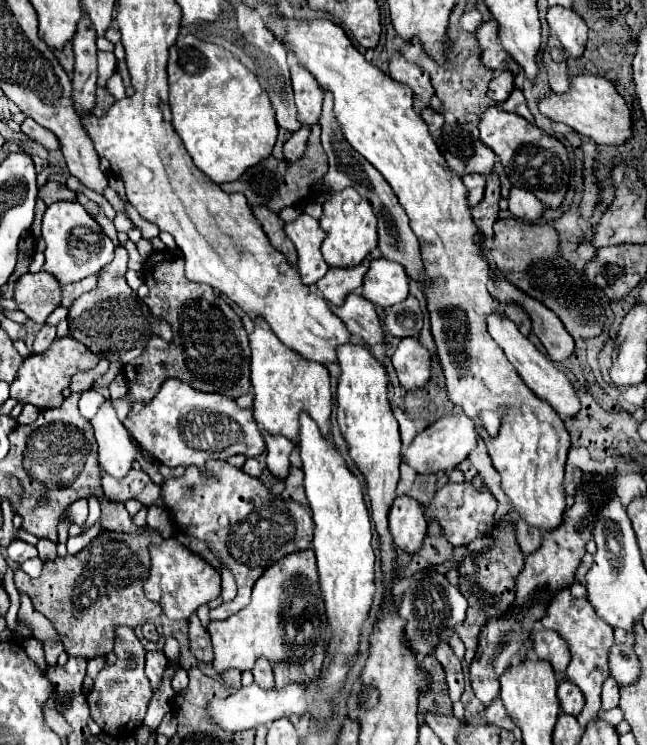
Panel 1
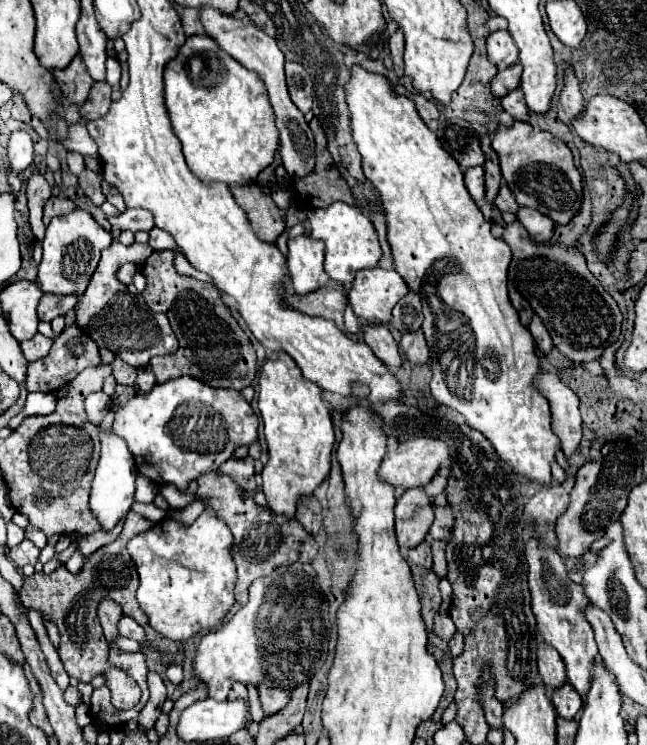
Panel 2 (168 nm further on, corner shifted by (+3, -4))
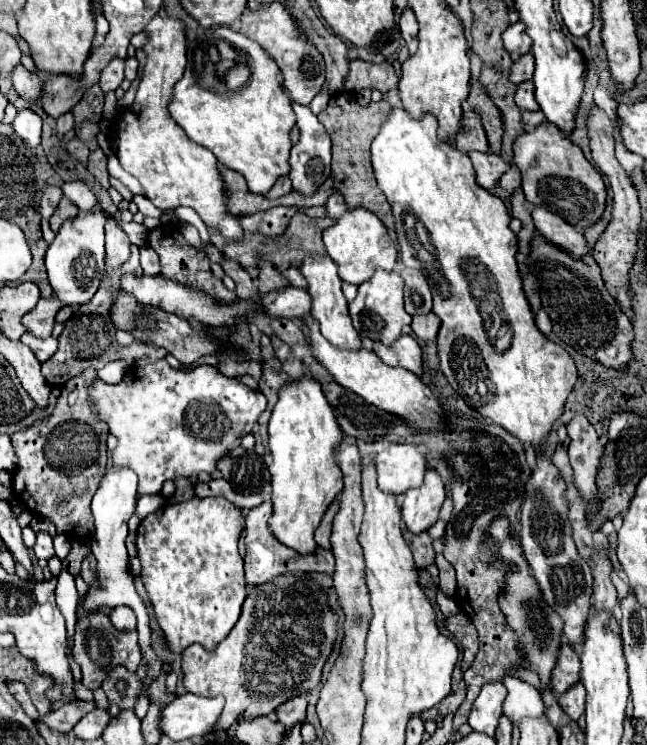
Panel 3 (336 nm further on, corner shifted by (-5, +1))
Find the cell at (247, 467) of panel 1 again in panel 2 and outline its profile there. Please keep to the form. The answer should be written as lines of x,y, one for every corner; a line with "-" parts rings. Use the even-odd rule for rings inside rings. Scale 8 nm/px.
246,456
244,460
238,458
230,458
228,462
224,462
220,466
222,474
228,474
238,486
242,486
244,490
254,490
256,482
254,482
254,458

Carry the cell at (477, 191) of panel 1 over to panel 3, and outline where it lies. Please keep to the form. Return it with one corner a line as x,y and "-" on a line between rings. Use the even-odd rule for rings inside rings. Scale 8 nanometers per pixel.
472,151
468,153
474,169
476,169
476,177
478,177
478,183
484,187
484,189
492,189
494,183
502,177
502,173
510,167
510,163
506,163
502,159
502,155
498,153
480,153
480,151

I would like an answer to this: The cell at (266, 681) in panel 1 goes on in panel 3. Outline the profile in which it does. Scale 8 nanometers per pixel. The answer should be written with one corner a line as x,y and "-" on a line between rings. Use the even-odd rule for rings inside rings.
298,695
292,701
286,701
284,705
280,705
276,709
276,713
278,713
278,721
282,725
286,725
288,729
292,725
304,723
306,721
306,697
304,695

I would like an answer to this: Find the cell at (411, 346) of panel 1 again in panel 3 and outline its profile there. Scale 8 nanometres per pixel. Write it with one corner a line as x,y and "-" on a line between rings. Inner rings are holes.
426,313
420,317
412,317
412,331
422,341
434,341
440,329
440,319
434,313

